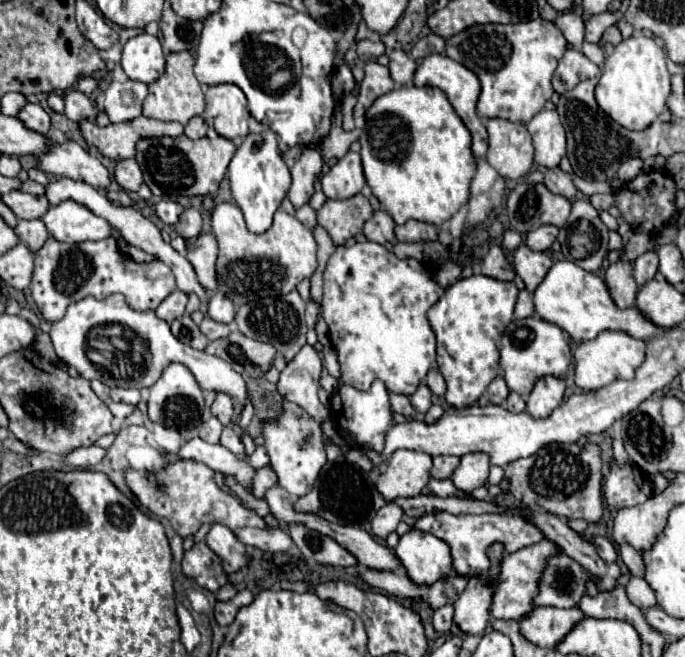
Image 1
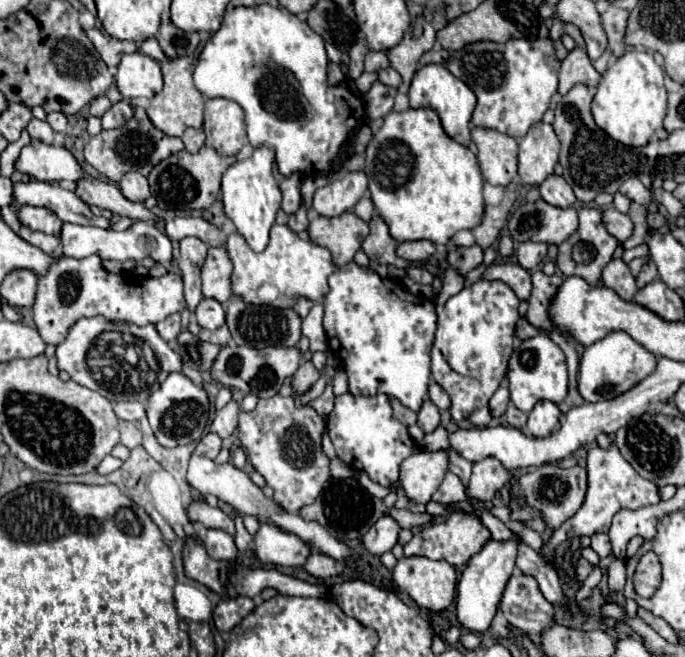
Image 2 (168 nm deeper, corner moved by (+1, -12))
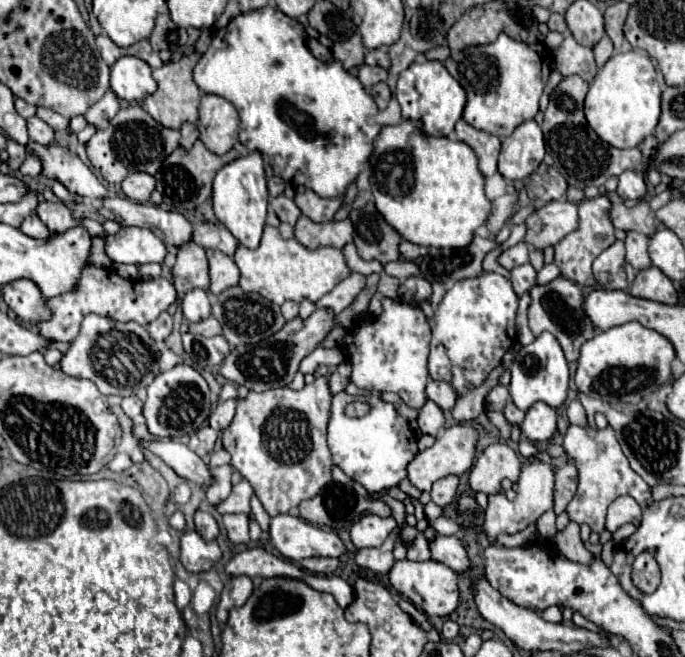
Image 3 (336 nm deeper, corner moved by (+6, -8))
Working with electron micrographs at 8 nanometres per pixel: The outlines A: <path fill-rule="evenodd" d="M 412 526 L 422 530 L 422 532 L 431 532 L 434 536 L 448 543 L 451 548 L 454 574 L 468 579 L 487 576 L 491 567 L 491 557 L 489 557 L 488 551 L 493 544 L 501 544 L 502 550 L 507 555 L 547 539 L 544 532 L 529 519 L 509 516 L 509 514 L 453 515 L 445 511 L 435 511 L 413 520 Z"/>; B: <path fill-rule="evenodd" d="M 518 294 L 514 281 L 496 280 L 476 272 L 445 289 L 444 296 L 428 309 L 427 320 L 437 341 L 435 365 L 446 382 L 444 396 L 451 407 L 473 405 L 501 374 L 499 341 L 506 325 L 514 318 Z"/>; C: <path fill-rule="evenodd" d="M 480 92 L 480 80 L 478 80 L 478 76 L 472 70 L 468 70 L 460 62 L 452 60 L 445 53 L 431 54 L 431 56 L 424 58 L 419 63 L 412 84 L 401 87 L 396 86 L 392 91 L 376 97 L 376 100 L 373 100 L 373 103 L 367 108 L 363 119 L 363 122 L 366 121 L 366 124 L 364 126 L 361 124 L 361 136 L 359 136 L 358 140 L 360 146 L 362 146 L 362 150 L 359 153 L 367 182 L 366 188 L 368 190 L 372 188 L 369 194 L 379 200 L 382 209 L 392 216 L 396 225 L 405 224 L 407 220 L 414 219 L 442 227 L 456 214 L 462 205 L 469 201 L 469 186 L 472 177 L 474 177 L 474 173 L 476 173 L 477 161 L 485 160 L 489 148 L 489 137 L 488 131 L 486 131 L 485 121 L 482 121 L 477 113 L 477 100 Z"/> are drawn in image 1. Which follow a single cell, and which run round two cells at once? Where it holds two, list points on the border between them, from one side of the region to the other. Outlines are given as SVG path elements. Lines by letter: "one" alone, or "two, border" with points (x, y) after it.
A: one
B: one
C: two, border (412, 84), (418, 86), (434, 85), (445, 95), (470, 134), (471, 153), (477, 160)

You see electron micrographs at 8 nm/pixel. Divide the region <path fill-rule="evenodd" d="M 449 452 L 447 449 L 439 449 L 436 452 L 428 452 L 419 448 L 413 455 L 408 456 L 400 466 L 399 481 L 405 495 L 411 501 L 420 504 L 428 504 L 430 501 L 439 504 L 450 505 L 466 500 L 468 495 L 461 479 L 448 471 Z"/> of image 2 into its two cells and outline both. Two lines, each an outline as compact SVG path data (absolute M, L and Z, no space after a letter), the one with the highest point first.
M419 448L402 462L398 482L407 498L426 505L443 482L449 464L447 449L428 452Z
M447 471L443 482L432 496L432 502L450 505L462 500L466 500L468 495L461 479L457 475Z

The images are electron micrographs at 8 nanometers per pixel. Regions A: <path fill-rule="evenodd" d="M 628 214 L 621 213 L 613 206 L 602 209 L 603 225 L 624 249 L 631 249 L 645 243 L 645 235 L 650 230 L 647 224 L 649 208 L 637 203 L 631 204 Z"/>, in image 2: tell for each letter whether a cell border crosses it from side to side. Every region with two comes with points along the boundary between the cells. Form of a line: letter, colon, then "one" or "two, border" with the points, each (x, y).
A: two, border (628, 214), (633, 228), (632, 232), (622, 243)

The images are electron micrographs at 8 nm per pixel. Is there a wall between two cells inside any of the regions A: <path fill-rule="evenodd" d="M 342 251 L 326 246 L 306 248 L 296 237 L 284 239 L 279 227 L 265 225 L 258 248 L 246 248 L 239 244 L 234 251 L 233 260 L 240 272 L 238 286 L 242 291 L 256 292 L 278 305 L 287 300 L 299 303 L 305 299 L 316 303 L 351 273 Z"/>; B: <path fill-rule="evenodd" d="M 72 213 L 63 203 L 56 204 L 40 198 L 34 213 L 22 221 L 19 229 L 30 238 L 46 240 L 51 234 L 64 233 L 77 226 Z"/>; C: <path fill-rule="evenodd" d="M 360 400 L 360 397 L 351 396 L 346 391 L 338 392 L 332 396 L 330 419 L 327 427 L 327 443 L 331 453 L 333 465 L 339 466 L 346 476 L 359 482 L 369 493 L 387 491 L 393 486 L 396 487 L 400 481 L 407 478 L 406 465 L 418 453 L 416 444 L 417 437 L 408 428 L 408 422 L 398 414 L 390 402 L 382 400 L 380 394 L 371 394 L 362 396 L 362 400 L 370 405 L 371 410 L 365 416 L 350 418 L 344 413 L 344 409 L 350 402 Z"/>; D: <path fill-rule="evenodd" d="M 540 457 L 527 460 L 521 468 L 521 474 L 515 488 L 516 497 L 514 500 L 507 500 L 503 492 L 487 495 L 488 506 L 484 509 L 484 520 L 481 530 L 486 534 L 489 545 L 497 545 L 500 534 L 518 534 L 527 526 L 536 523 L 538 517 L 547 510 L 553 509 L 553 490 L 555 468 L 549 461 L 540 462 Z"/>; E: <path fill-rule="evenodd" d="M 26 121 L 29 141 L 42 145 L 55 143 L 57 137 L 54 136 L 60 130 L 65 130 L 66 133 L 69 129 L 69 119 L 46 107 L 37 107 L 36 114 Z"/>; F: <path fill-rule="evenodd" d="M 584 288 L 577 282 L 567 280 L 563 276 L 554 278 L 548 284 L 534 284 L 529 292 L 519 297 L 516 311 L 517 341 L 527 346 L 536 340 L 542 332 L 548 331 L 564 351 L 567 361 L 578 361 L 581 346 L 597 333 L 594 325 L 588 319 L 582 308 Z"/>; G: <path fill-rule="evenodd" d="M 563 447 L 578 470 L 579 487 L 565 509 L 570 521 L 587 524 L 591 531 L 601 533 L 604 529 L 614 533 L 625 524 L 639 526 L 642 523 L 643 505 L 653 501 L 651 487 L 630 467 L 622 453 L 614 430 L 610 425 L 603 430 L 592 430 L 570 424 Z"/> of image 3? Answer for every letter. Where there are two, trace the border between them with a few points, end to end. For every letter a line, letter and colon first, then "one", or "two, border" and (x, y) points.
A: one
B: two, border (35, 212), (35, 215), (51, 233)
C: one
D: one
E: two, border (35, 115), (43, 119), (56, 133)
F: two, border (529, 292), (531, 300), (527, 307), (526, 315), (528, 327), (535, 337)
G: two, border (642, 505), (629, 494), (616, 497), (606, 509), (604, 518), (605, 528)

